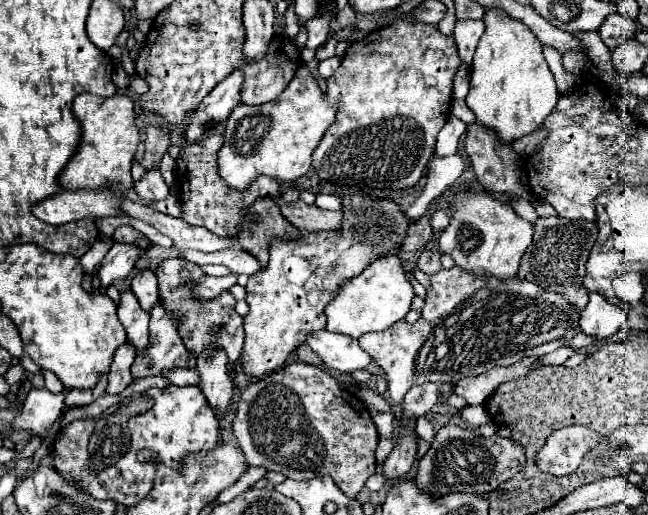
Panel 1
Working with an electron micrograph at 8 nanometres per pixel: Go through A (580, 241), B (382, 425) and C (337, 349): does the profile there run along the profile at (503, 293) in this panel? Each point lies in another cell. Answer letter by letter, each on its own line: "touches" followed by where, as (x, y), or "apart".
A: touches (549, 291)
B: touches (397, 424)
C: touches (364, 350)

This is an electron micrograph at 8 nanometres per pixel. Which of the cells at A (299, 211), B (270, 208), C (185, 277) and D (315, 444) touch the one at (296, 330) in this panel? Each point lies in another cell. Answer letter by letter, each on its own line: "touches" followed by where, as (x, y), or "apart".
A: touches (327, 233)
B: touches (282, 239)
C: touches (243, 334)
D: touches (272, 372)

